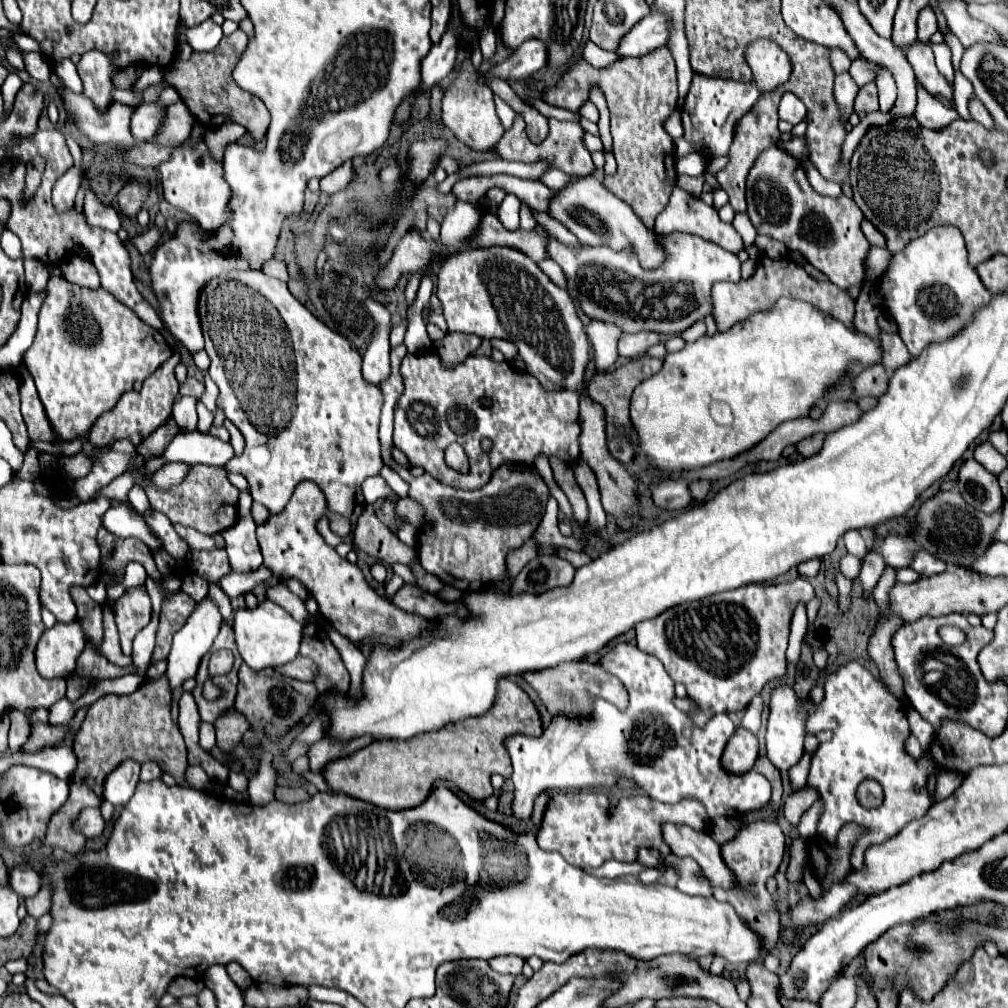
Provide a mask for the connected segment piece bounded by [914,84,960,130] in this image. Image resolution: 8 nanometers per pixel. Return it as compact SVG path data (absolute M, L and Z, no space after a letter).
M916 84L918 88L918 104L916 104L916 118L920 122L920 126L930 128L930 130L942 130L946 128L950 122L958 120L958 112L950 106L946 106L944 102L936 100L934 96L930 96L920 84Z

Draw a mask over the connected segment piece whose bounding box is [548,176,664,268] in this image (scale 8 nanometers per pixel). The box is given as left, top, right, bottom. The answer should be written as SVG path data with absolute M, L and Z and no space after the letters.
M598 176L572 178L562 190L556 190L554 198L548 204L548 214L564 224L580 240L580 244L606 244L612 250L622 250L624 246L630 246L632 250L636 250L644 268L656 268L664 260L662 248L658 244L658 234L654 230L648 230L626 202L604 188Z

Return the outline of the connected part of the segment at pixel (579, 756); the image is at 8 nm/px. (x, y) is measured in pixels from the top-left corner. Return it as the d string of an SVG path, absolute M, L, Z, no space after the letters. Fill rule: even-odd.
M622 642L600 660L600 666L616 674L628 688L630 704L624 712L604 700L594 700L590 718L568 718L562 714L552 719L540 737L514 734L505 739L504 747L510 750L514 764L512 812L516 818L530 818L534 798L544 790L616 786L618 778L634 780L658 802L676 804L684 798L694 798L704 804L710 820L718 816L742 818L770 800L770 782L762 774L750 770L736 776L728 774L720 764L722 750L736 730L732 720L726 714L718 714L704 728L696 728L672 704L674 682L660 660L644 654L638 646ZM638 726L648 726L648 740L646 736L634 738Z

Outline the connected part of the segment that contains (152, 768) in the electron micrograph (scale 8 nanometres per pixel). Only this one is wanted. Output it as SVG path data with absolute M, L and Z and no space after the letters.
M148 762L148 764L142 766L142 772L140 772L142 782L150 782L150 780L156 780L160 776L162 776L162 770L156 766L156 762L152 762L152 764Z

